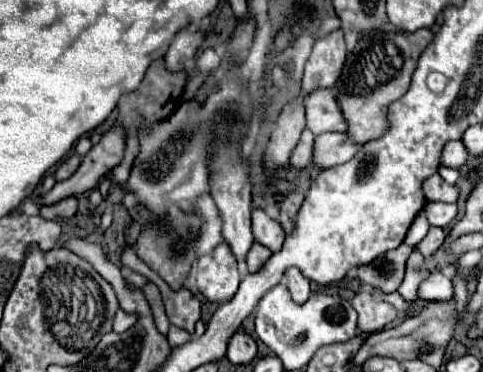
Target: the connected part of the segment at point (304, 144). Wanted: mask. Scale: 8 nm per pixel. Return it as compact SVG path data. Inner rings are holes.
M305 129L305 131L301 133L301 139L299 139L299 143L295 145L295 149L293 149L293 153L291 153L291 165L293 165L293 167L301 169L301 167L307 167L307 165L311 163L313 139L315 139L315 135L313 135L309 129Z

